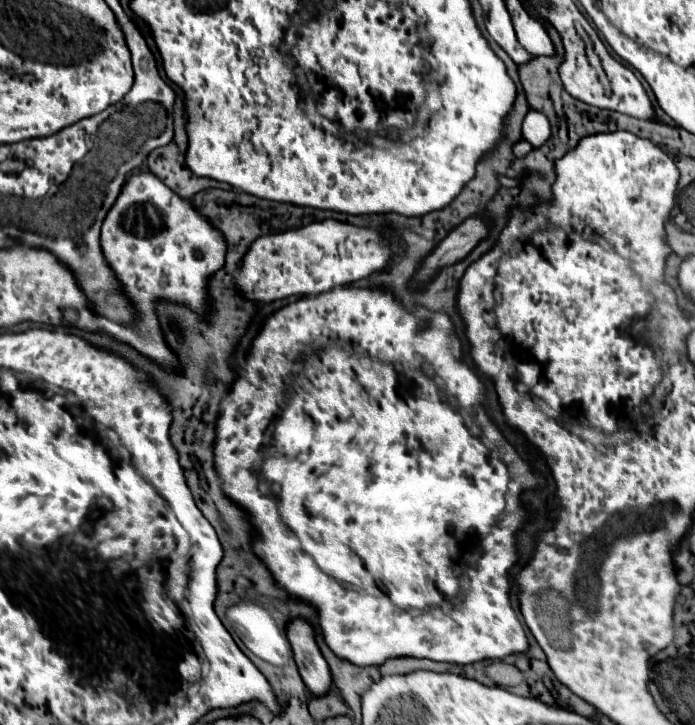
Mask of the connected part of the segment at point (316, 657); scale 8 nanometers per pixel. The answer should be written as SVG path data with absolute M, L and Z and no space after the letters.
M302 616L290 620L286 624L286 638L292 646L298 672L310 694L320 696L328 692L328 688L332 686L332 674L316 644L312 624Z

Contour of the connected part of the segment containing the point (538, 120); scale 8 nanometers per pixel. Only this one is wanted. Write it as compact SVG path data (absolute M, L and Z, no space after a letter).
M528 112L522 124L522 136L524 140L528 140L534 148L540 148L544 144L544 140L548 140L550 136L550 128L548 128L548 118L542 116L540 112Z

